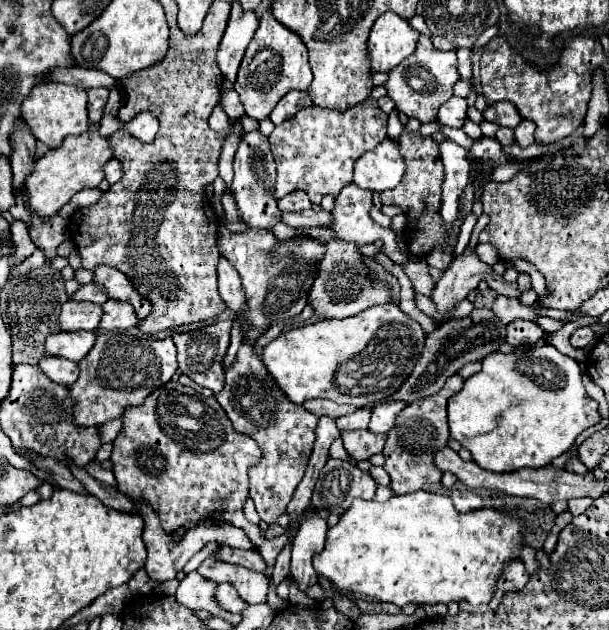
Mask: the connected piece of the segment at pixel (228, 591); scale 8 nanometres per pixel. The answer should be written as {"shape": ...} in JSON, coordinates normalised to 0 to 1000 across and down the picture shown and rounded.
{"shape":[[[361,927],[358,937],[355,937],[355,952],[374,971],[397,971],[407,962],[401,952],[394,952],[394,946],[391,946],[391,940],[381,927]]]}

